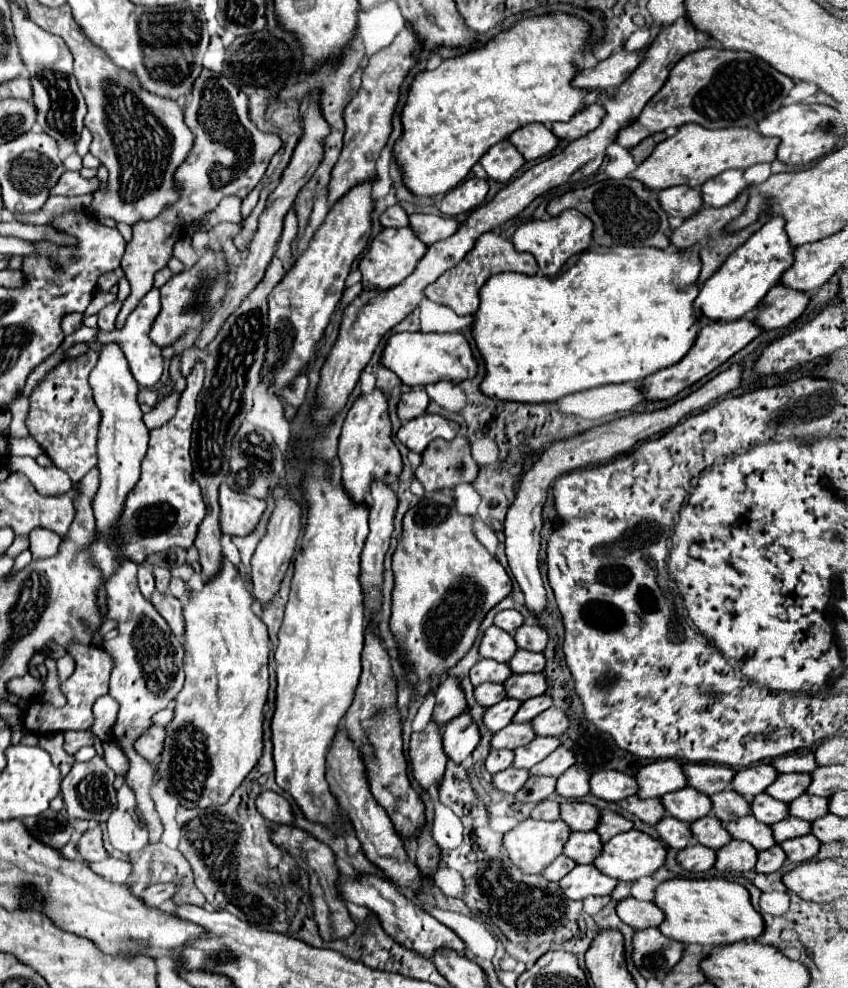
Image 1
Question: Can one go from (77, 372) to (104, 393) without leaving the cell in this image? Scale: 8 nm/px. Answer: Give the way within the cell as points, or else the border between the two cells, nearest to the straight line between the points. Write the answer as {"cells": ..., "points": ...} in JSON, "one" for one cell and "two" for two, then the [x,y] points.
{"cells":"two","points":[[98,354],[99,358],[96,361],[96,365],[88,377],[88,383],[91,386],[95,404],[97,404],[101,411],[97,447]]}

